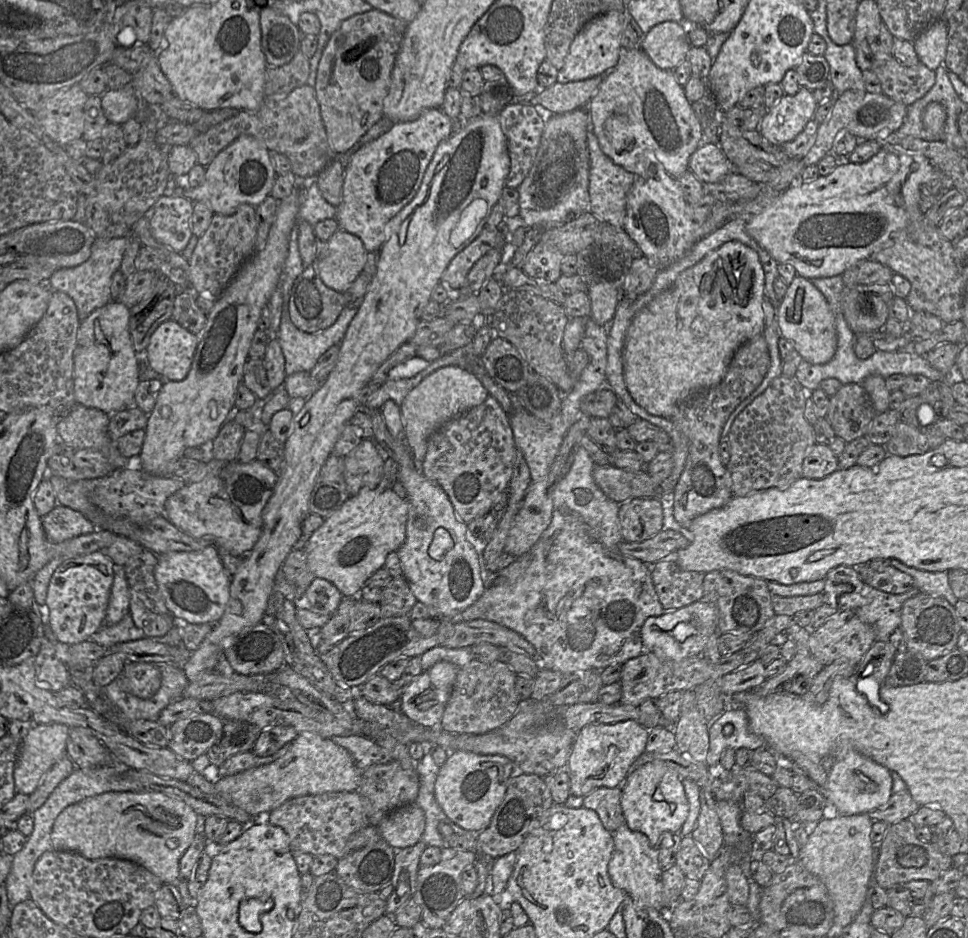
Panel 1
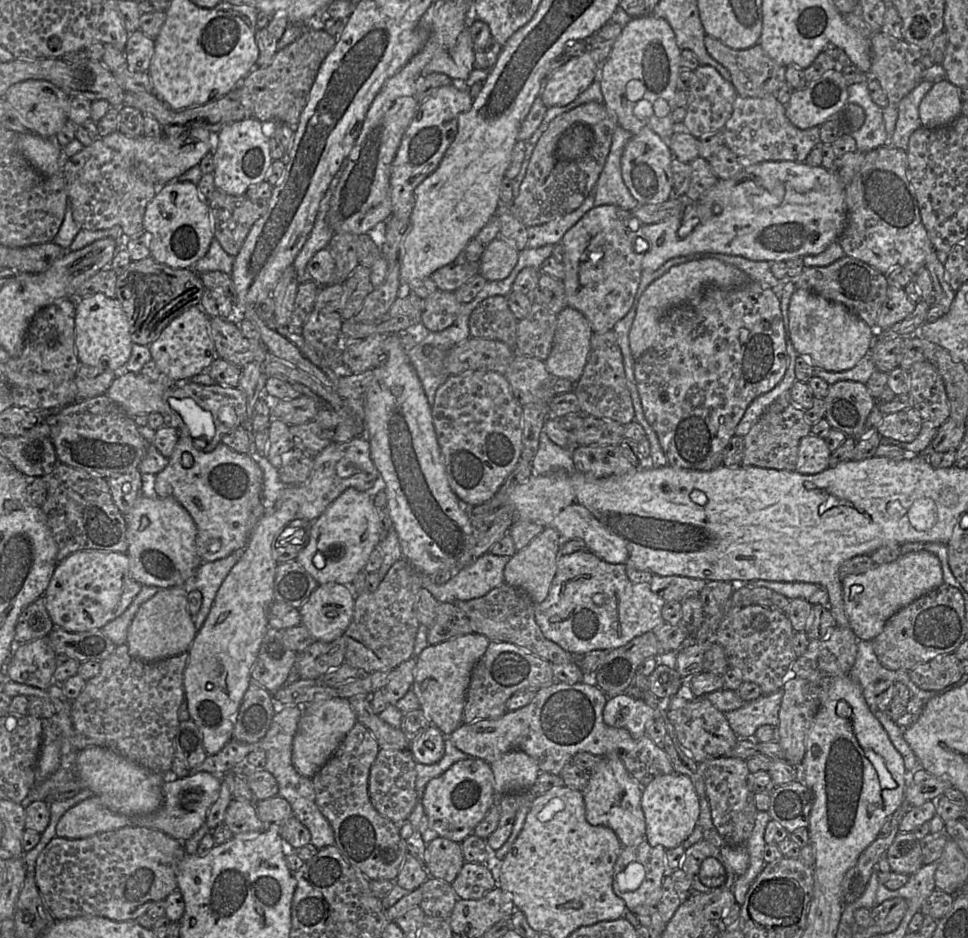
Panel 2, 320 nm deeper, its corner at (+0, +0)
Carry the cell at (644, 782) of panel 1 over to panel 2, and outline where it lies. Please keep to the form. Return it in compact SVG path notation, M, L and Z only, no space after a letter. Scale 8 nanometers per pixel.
M673 772L655 777L643 787L641 806L646 821L645 838L651 846L663 846L666 850L681 845L693 832L700 815L700 797L698 796L691 779L684 775Z

